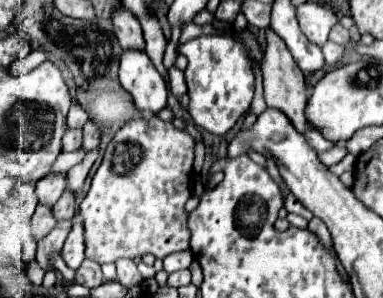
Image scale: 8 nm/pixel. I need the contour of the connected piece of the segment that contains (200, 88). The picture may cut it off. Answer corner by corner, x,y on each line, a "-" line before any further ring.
250,32
242,34
240,40
242,42
228,36
198,36
184,44
178,44
178,54
184,54
188,58
188,68
184,70
190,96
188,114
198,128
210,134
226,134
250,108
254,96
254,74
246,56
246,48
254,52
256,60
260,60
262,56

